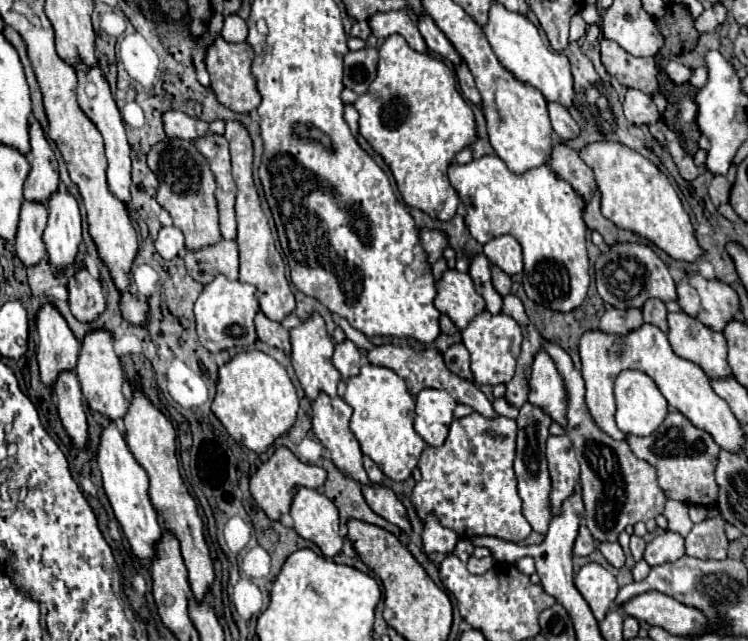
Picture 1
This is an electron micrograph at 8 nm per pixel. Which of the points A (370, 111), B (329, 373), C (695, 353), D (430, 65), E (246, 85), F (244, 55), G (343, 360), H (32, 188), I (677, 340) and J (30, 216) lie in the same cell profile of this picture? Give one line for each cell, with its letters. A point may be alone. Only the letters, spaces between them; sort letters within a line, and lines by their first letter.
A D
B
C I
E F
G
H
J

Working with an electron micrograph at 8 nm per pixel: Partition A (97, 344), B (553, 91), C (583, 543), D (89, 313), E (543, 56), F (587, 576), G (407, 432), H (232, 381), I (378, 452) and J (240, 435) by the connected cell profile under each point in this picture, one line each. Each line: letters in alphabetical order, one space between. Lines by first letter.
A
B E
C
D
F
G I
H J

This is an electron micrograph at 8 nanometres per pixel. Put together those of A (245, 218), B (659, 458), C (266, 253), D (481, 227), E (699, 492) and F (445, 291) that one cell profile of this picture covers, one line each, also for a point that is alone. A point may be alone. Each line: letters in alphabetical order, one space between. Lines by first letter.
A C
B E
D
F

